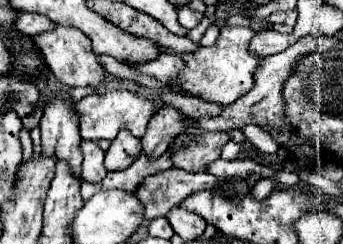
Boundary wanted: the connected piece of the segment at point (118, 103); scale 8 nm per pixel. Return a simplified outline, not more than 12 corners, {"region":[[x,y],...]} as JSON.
{"region":[[128,89],[76,103],[80,135],[92,141],[128,129],[146,133],[156,105]]}

